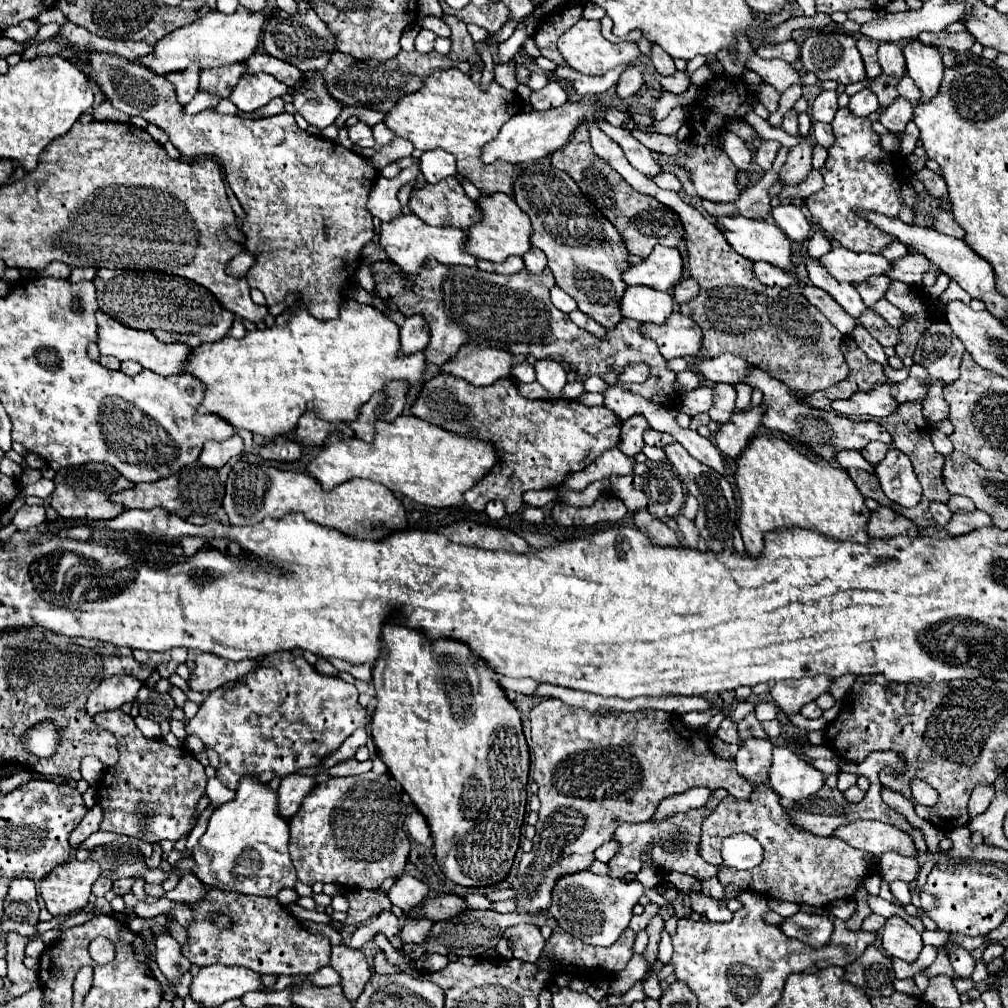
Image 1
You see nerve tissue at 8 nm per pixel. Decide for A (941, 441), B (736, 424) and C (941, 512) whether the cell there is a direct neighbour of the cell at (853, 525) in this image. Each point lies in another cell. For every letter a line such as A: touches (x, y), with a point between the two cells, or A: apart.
A: apart
B: touches (748, 444)
C: apart

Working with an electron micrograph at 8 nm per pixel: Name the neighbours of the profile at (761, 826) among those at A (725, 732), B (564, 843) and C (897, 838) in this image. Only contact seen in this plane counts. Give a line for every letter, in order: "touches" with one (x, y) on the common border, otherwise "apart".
A: apart
B: touches (740, 798)
C: touches (854, 846)

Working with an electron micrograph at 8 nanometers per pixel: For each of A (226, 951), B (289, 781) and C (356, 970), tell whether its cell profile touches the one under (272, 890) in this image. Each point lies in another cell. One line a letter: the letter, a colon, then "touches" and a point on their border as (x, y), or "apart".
A: touches (242, 893)
B: touches (278, 806)
C: apart

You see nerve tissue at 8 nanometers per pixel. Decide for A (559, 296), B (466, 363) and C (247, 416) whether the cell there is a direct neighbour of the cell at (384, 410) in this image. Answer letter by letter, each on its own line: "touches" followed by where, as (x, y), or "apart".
A: apart
B: apart
C: touches (363, 405)

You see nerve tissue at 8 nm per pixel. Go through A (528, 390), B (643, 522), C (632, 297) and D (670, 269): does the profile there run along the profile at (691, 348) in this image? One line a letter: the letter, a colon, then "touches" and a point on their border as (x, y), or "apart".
A: apart
B: apart
C: touches (660, 324)
D: apart

